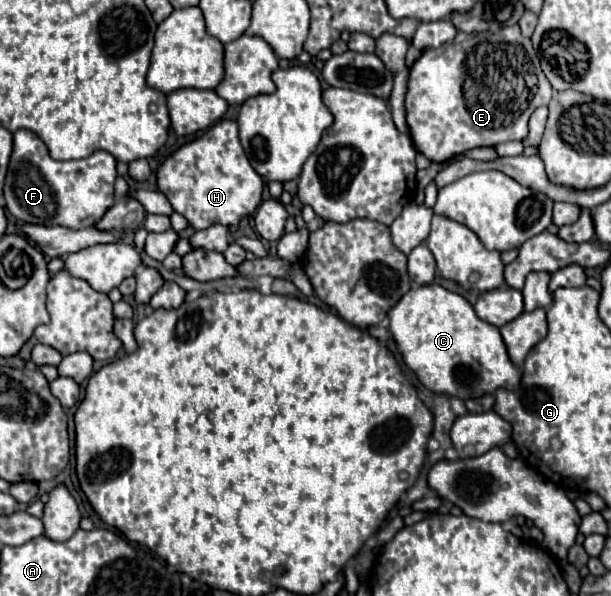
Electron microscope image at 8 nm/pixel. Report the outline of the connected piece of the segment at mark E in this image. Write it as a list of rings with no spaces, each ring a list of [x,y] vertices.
[[[505,25],[497,33],[483,31],[467,35],[459,43],[429,47],[409,69],[409,83],[405,95],[407,127],[413,145],[419,153],[435,163],[449,161],[453,155],[475,147],[495,147],[505,141],[523,141],[527,137],[529,115],[551,101],[551,83],[541,71],[539,57],[519,25]]]

